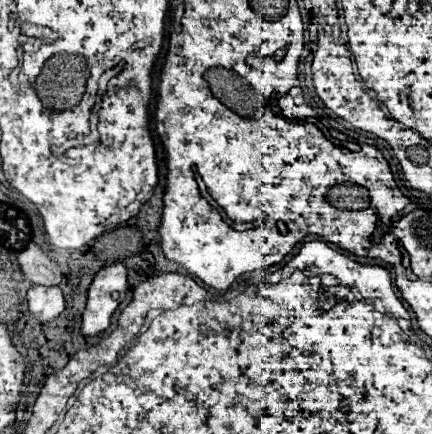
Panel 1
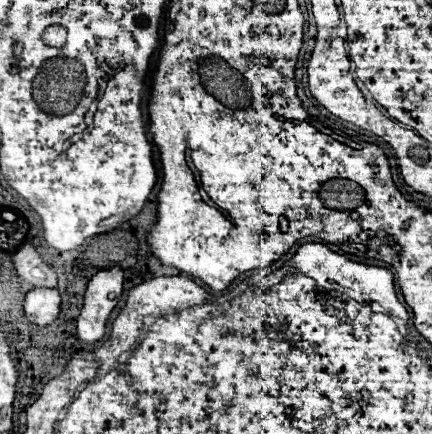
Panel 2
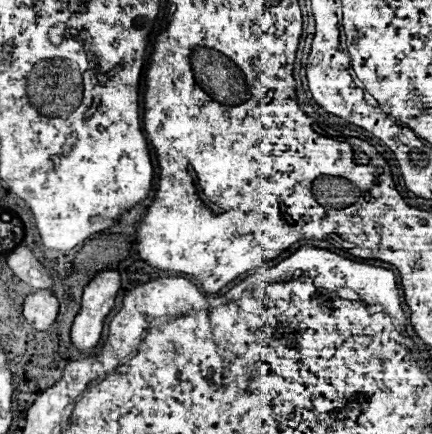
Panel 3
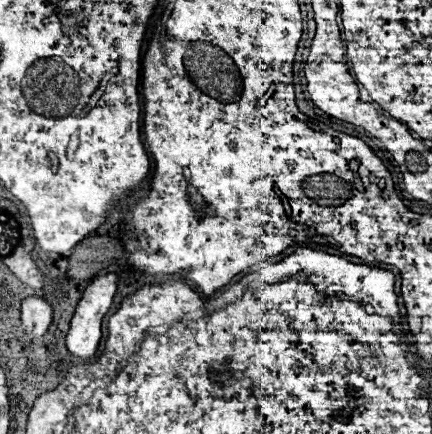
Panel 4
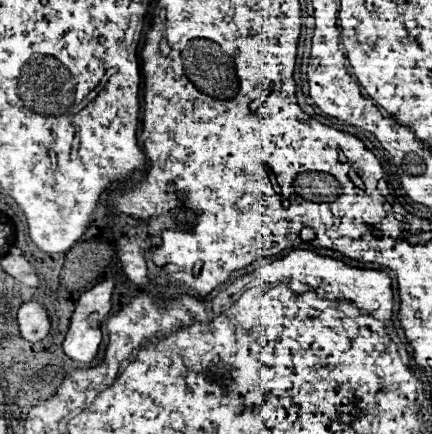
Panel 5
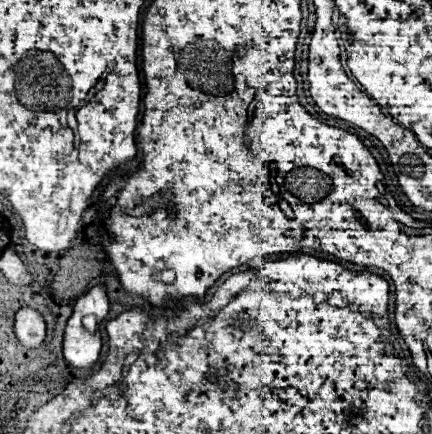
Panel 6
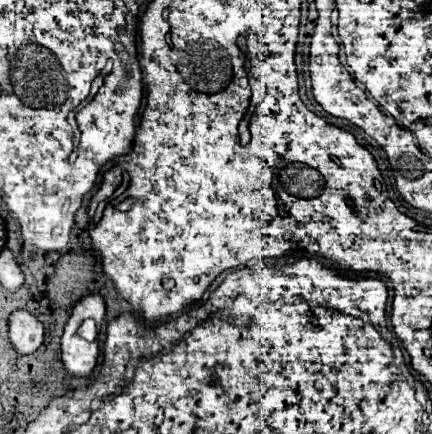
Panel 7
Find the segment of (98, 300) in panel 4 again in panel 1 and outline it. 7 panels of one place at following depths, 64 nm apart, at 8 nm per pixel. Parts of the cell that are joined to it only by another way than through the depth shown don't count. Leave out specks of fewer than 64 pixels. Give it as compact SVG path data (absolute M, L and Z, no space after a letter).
M122 264L102 268L94 276L88 288L86 310L82 314L80 326L84 338L100 336L110 326L110 318L118 308L118 304L124 300L124 294L126 294L126 268Z

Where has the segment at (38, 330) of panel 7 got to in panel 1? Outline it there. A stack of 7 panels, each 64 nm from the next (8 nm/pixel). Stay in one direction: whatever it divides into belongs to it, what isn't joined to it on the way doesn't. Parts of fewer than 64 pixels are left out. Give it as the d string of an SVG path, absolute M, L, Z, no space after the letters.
M32 286L28 290L28 312L38 322L50 322L64 310L64 296L58 286Z

